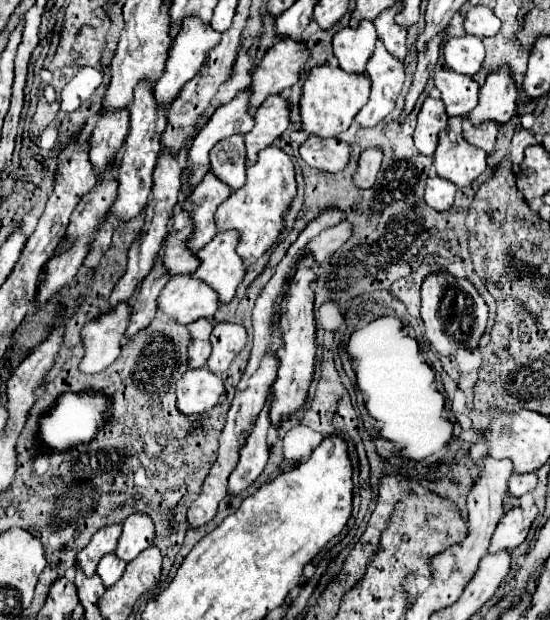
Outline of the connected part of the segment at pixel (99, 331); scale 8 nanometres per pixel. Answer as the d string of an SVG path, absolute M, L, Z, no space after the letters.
M121 303L111 313L81 327L81 341L85 347L85 355L79 363L81 373L101 373L115 361L125 337L125 325L129 323L129 309L129 305Z

